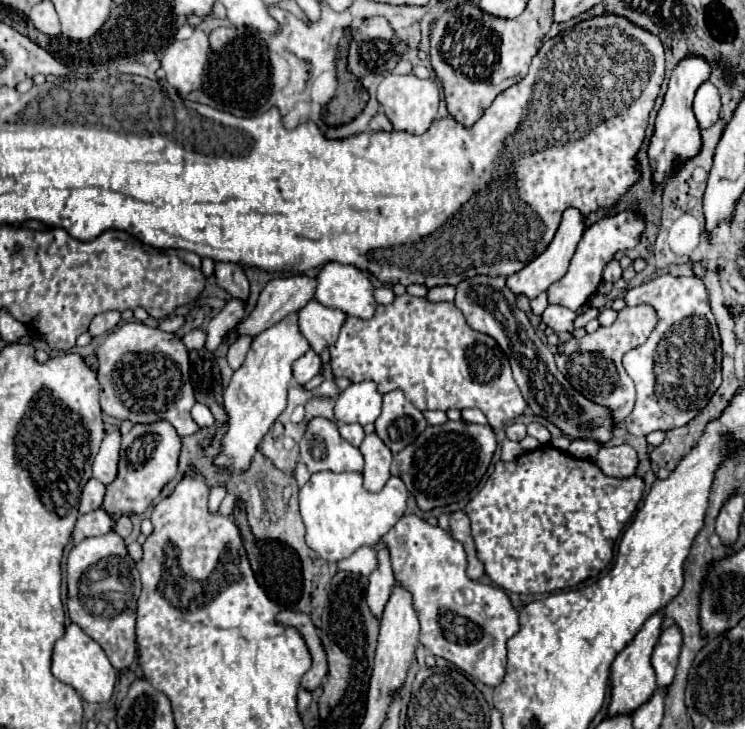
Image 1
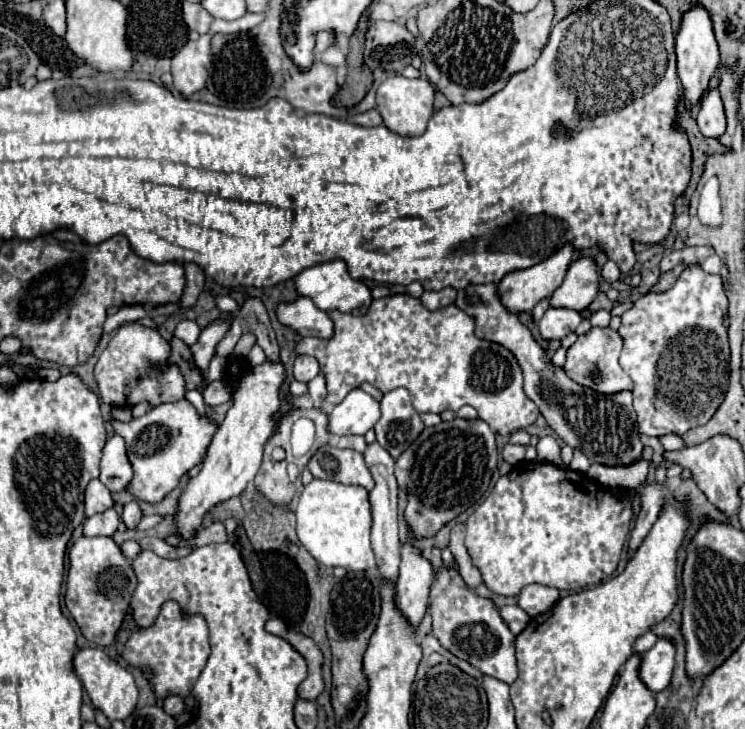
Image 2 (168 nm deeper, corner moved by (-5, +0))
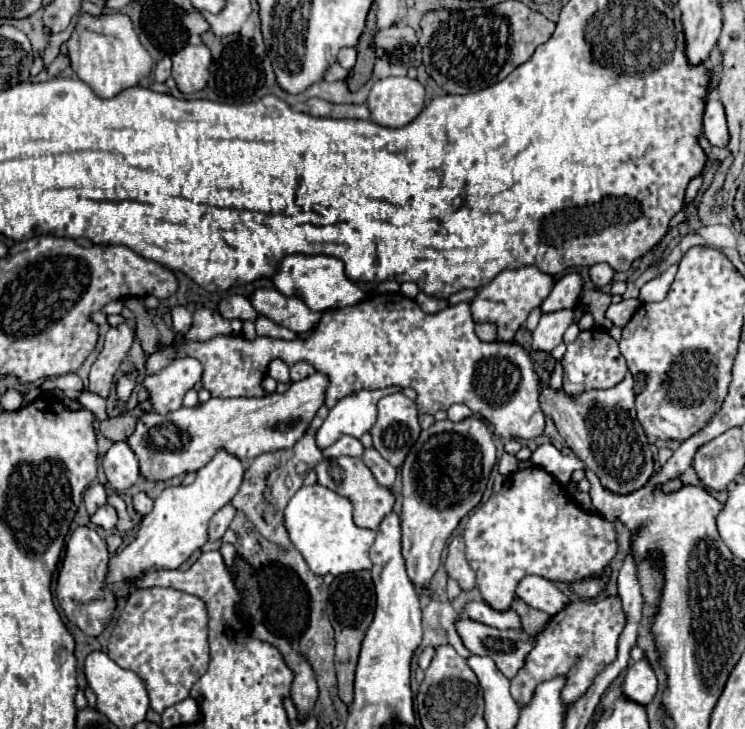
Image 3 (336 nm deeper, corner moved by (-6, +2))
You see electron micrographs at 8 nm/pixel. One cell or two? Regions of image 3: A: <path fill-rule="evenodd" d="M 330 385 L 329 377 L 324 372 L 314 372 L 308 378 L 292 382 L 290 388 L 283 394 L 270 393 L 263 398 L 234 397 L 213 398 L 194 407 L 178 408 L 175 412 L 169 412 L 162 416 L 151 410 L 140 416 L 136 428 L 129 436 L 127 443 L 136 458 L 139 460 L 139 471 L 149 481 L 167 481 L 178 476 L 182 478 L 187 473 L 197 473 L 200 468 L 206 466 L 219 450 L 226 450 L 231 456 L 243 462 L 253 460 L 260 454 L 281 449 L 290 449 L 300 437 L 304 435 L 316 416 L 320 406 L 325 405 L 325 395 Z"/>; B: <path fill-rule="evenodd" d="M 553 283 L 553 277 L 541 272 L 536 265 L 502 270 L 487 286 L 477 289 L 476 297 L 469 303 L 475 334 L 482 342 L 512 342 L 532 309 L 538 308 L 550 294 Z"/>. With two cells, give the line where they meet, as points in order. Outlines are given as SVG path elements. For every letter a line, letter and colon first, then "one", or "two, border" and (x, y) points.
A: one
B: two, border (475, 323), (491, 323), (495, 328), (496, 340)

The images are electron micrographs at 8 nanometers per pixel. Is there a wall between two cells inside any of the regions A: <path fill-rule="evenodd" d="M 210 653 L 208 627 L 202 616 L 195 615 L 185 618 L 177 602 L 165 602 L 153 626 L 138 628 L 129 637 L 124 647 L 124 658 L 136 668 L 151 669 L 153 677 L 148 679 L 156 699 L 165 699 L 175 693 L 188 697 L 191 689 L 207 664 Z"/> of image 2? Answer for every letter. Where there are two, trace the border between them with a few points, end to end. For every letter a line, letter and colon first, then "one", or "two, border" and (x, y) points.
A: one

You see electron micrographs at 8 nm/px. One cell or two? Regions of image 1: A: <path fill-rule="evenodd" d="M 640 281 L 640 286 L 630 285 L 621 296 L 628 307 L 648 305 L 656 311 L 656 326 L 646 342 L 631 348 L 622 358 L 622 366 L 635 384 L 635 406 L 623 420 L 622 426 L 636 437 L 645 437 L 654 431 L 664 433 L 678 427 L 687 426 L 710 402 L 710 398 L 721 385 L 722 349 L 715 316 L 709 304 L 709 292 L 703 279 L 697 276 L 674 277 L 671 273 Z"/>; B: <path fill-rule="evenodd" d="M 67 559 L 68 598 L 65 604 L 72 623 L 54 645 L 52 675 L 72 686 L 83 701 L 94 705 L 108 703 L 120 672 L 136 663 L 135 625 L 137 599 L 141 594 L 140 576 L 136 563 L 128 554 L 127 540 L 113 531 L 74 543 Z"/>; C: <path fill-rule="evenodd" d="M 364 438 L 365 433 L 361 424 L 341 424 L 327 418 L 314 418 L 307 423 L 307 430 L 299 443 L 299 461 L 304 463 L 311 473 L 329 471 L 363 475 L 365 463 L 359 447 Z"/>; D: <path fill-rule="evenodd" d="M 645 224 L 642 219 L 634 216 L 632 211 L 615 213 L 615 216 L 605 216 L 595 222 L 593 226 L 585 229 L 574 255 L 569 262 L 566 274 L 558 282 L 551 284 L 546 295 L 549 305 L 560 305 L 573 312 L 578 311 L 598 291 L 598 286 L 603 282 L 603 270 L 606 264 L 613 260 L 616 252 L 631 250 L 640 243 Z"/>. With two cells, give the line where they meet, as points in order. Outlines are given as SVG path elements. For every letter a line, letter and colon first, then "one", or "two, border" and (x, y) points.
A: one
B: two, border (72, 623), (75, 623), (99, 645), (111, 665), (119, 672)
C: two, border (337, 423), (336, 426), (339, 434), (346, 441), (358, 447)
D: one

